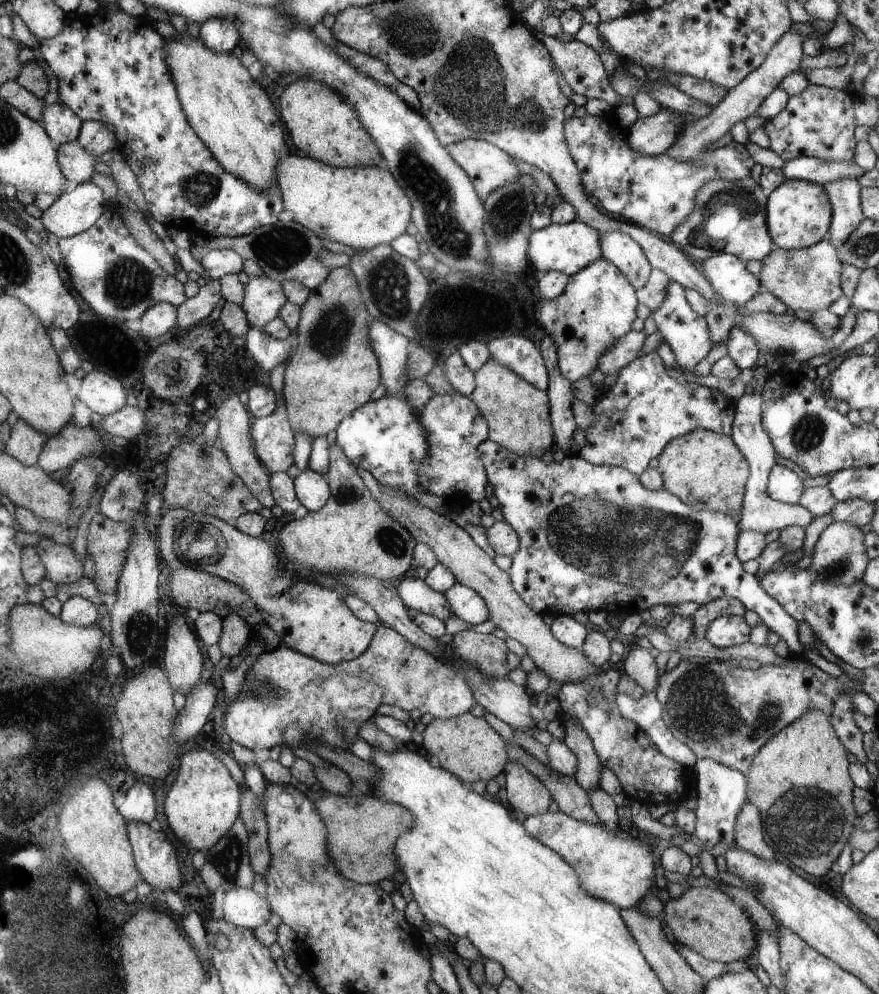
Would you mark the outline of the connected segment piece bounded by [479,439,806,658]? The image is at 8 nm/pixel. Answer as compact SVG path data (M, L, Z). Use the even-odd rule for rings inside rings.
M488 439L479 452L487 478L499 502L503 519L518 534L518 552L507 570L515 589L528 606L544 614L567 614L604 610L607 613L639 614L652 606L677 606L682 602L708 602L736 598L741 610L756 612L770 631L782 636L792 656L803 657L798 623L776 599L760 586L756 575L746 573L736 555L741 516L696 509L664 488L648 490L637 475L624 467L596 465L580 454L566 454L561 462L545 464L542 458L522 458Z

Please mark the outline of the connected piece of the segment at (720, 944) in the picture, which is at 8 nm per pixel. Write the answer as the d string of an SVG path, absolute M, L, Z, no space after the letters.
M690 887L680 898L669 899L660 913L670 936L680 940L705 959L722 964L734 960L746 961L754 950L754 928L744 910L740 910L732 898L709 887Z

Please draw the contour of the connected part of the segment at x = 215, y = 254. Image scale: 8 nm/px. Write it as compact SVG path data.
M214 249L206 251L199 262L205 268L207 278L219 279L229 274L240 274L244 258L235 250Z

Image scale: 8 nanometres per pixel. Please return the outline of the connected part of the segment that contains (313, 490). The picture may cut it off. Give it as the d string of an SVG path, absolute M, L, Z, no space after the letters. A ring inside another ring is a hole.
M303 468L301 474L293 479L298 500L308 512L318 512L330 498L329 482L325 475Z

